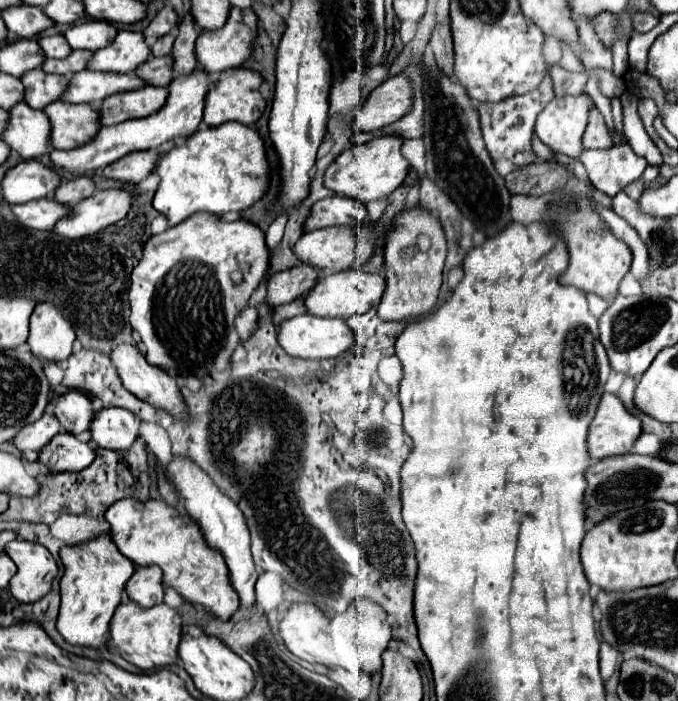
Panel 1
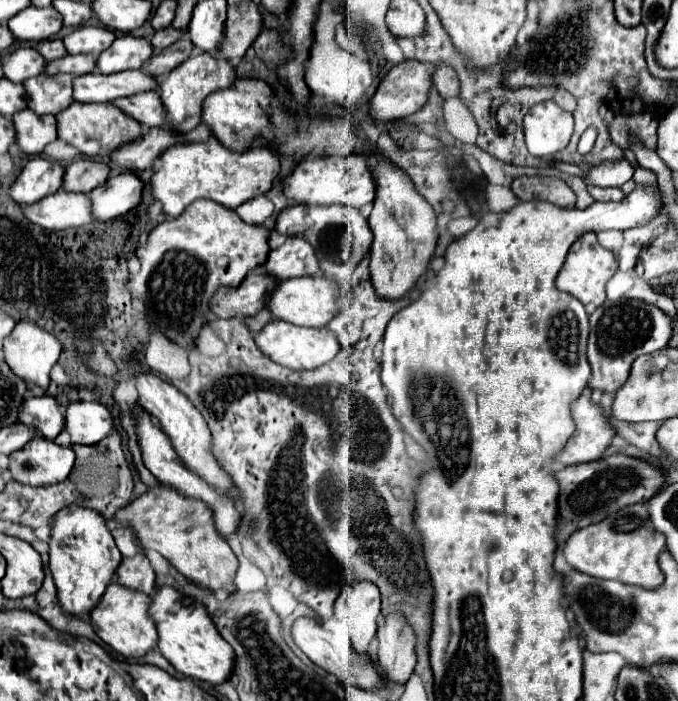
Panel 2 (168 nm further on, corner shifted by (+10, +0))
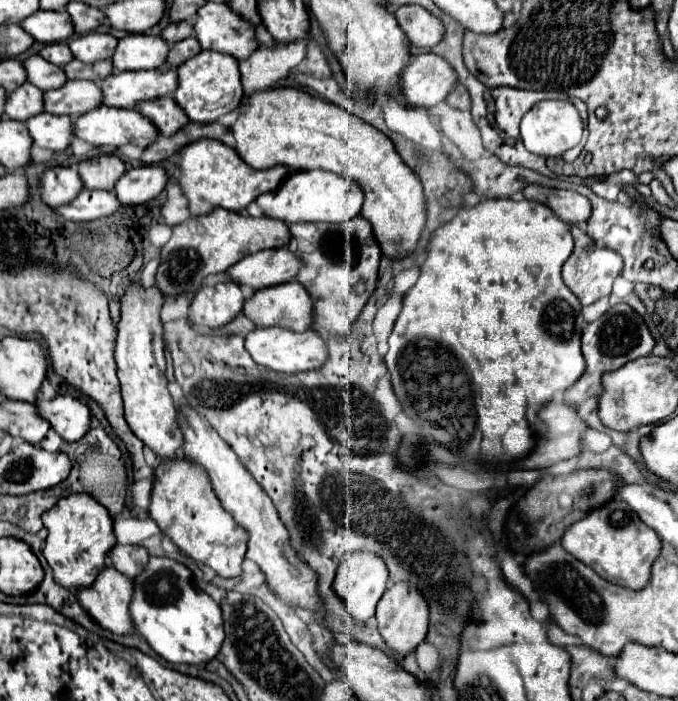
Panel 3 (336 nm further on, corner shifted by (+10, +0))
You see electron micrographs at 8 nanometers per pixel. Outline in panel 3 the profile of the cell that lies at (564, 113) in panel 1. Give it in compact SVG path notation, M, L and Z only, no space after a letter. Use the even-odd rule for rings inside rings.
M542 100L534 104L522 118L520 124L520 136L524 140L524 146L538 156L550 158L550 156L562 156L566 150L574 148L582 138L582 120L578 110L570 100Z

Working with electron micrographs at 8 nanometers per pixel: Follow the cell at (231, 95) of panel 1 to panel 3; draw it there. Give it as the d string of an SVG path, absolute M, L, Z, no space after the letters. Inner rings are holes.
M294 88L266 90L246 96L246 106L242 108L236 124L230 130L232 136L236 138L236 152L252 168L266 170L278 164L288 166L292 172L322 168L328 172L336 172L350 182L358 182L358 186L364 190L364 204L360 216L370 222L382 252L390 258L398 258L410 254L416 248L420 232L426 224L426 204L424 204L422 184L418 176L414 176L414 172L408 166L404 166L392 142L380 130L368 126L360 118L350 116L344 108L336 104L312 98L310 94Z

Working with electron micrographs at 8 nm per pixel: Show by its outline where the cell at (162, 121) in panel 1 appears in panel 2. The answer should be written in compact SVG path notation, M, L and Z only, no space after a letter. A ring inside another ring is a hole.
M200 54L196 58L188 58L182 62L182 66L176 66L166 78L162 78L160 94L162 94L162 104L166 108L166 122L162 128L168 128L174 134L186 134L194 130L200 124L202 118L202 102L208 94L222 90L230 86L236 80L234 66L226 60L212 58L212 54Z

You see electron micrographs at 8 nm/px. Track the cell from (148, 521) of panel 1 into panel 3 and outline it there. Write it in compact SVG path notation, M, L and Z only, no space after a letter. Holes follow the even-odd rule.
M186 456L174 462L160 462L154 470L154 492L150 502L150 516L158 522L160 530L174 540L174 544L198 562L208 564L216 574L224 578L238 576L242 572L242 560L246 554L246 530L234 522L234 516L220 506L210 478L190 466Z

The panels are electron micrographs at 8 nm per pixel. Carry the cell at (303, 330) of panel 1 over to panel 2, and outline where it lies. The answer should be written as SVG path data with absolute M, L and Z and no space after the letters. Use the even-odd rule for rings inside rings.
M274 320L266 328L262 328L256 336L258 348L274 362L292 368L292 370L312 370L326 362L330 362L342 346L338 346L338 338L330 328L302 328L284 320Z

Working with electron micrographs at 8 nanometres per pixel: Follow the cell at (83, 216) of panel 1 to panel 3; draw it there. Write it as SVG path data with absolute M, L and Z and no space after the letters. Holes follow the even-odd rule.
M138 166L130 168L114 186L114 192L122 206L136 206L156 198L168 182L168 174L162 166Z

